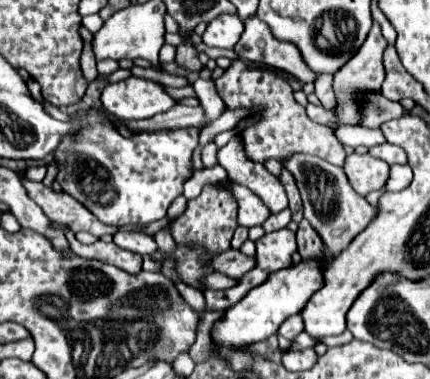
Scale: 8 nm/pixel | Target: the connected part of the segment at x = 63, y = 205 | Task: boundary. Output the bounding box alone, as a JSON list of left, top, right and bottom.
[23,182,117,238]

